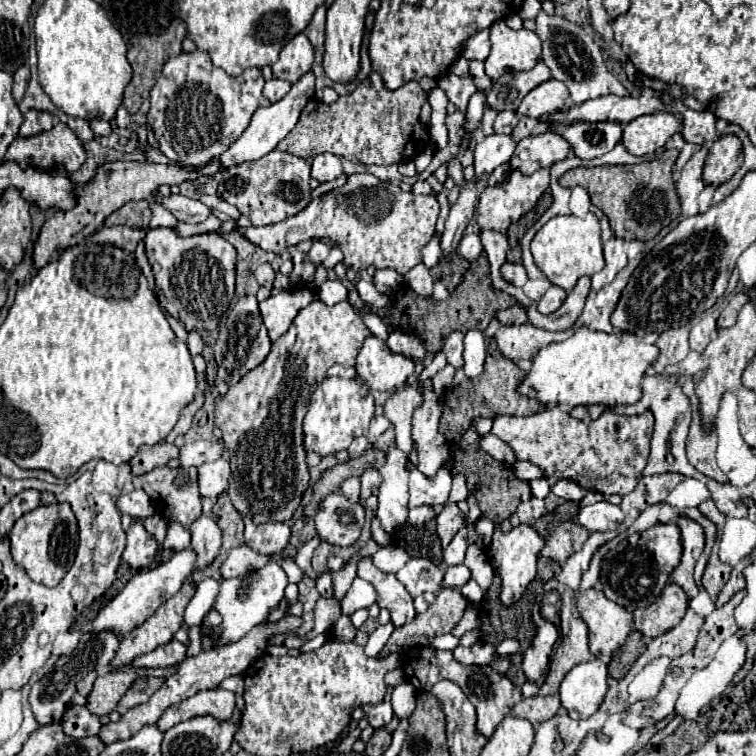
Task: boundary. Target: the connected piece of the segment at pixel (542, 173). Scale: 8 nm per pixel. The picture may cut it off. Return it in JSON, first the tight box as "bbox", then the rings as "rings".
{"bbox":[477,168,549,234],"rings":[[[539,168],[537,172],[533,172],[531,176],[525,176],[517,170],[509,172],[509,176],[495,188],[487,186],[481,196],[479,196],[479,208],[477,208],[477,224],[481,228],[487,228],[487,230],[497,230],[501,234],[507,232],[509,224],[517,222],[525,212],[529,212],[539,196],[545,192],[545,188],[549,186],[549,170],[547,168]]]}

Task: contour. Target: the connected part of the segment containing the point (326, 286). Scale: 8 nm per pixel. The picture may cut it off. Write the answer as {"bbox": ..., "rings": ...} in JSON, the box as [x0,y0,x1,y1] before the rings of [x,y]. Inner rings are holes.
{"bbox":[317,280,347,306],"rings":[[[325,280],[317,290],[319,300],[323,300],[327,306],[333,306],[341,300],[347,300],[347,288],[339,280]]]}

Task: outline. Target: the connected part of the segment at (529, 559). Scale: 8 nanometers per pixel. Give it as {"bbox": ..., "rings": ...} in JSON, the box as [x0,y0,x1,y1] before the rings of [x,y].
{"bbox":[487,524,545,606],"rings":[[[519,524],[517,528],[513,528],[507,534],[501,532],[499,526],[495,526],[491,544],[487,548],[487,556],[489,556],[489,564],[493,566],[495,574],[499,574],[499,578],[501,578],[501,602],[505,606],[515,604],[521,598],[521,594],[525,592],[527,584],[535,578],[537,556],[539,556],[539,550],[543,548],[543,544],[545,544],[543,538],[527,524]]]}

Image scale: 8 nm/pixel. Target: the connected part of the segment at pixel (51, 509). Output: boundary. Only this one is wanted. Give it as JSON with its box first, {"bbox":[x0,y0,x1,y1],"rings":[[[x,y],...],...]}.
{"bbox":[9,504,77,586],"rings":[[[69,504],[39,506],[15,522],[9,534],[9,540],[11,540],[13,560],[25,568],[25,572],[33,582],[39,582],[45,586],[57,586],[61,578],[67,574],[67,570],[71,568],[75,558],[77,520]]]}

